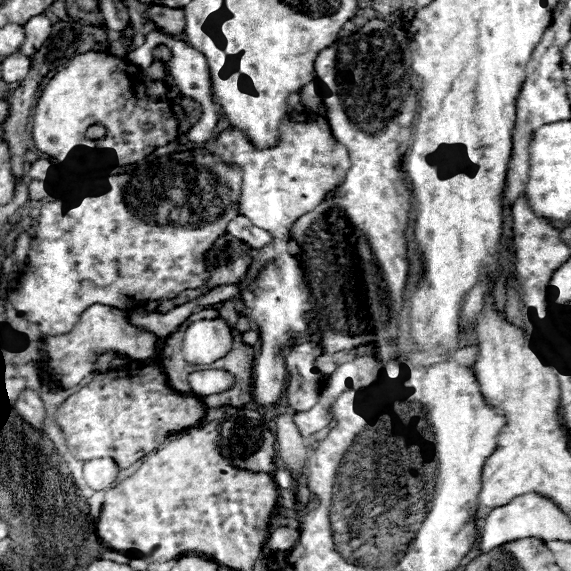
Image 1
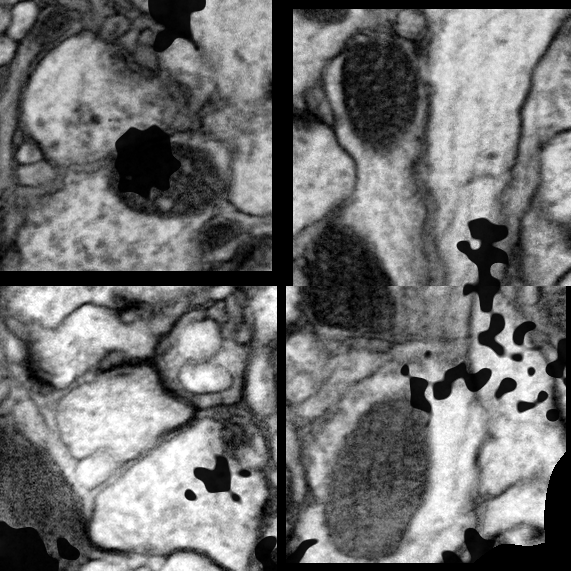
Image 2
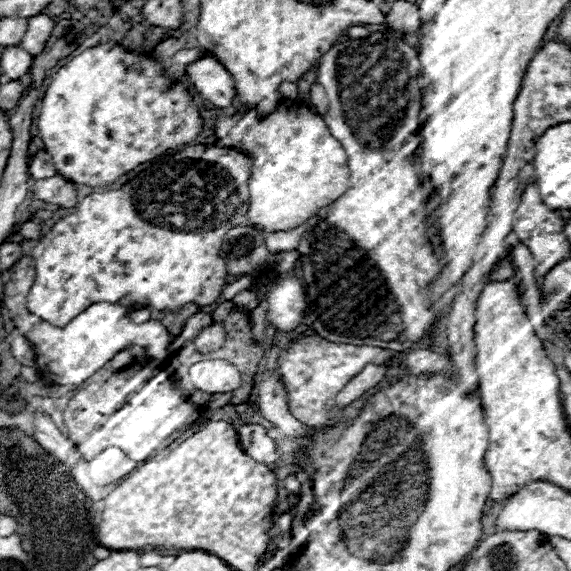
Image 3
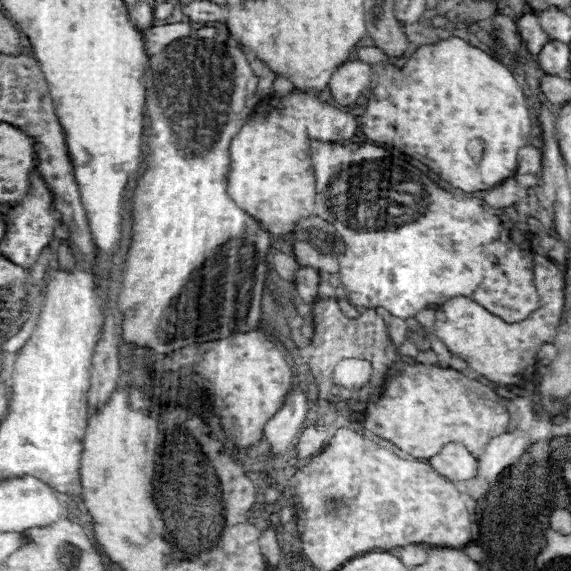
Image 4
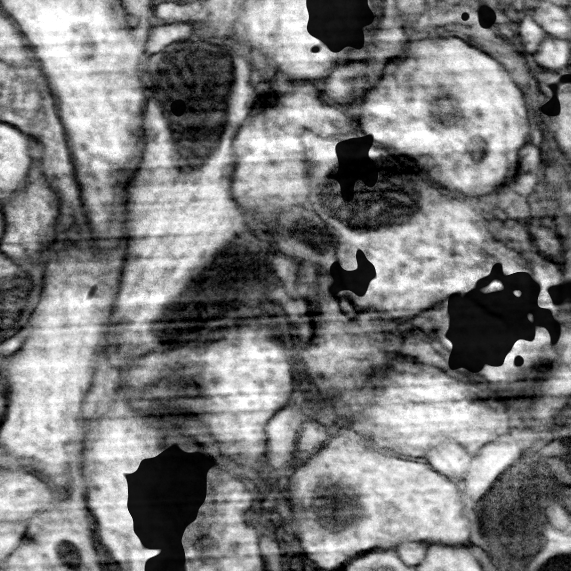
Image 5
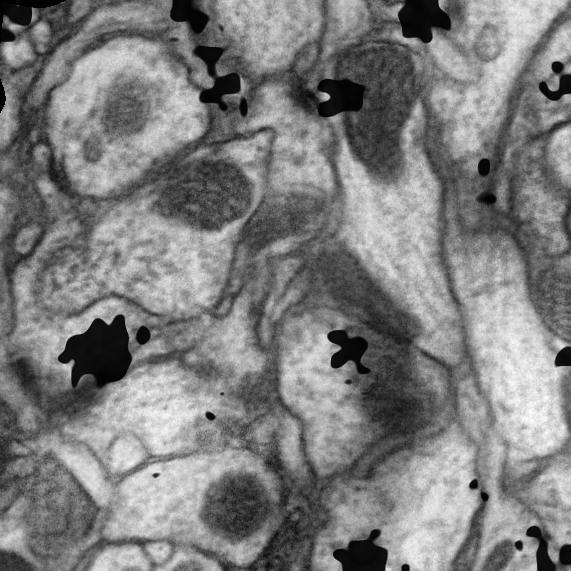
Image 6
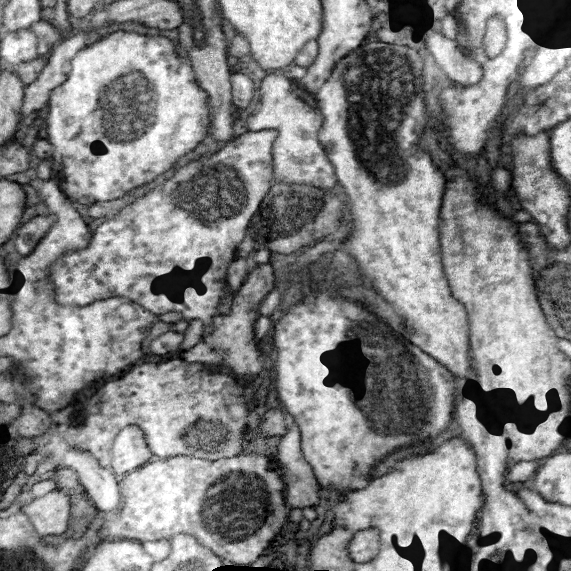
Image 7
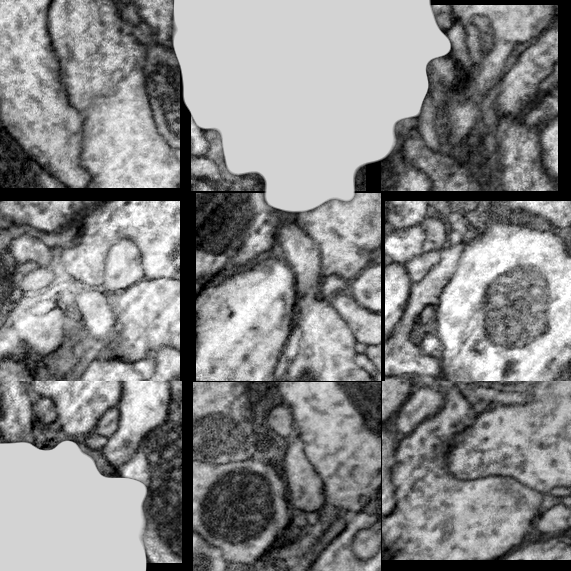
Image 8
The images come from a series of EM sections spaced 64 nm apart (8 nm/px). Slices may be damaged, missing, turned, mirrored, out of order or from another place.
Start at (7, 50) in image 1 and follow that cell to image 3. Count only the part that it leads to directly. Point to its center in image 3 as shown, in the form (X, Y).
(8, 32)

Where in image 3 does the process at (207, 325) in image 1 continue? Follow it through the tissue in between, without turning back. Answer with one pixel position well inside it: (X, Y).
(213, 338)

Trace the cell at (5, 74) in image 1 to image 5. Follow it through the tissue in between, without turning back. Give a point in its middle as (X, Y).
(551, 54)

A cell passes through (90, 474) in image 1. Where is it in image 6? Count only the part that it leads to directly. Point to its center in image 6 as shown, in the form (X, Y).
(127, 454)

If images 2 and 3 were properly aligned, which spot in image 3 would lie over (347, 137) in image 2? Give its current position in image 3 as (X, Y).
(340, 129)

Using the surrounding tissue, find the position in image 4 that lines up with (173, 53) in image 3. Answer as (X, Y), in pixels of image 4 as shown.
(397, 53)

